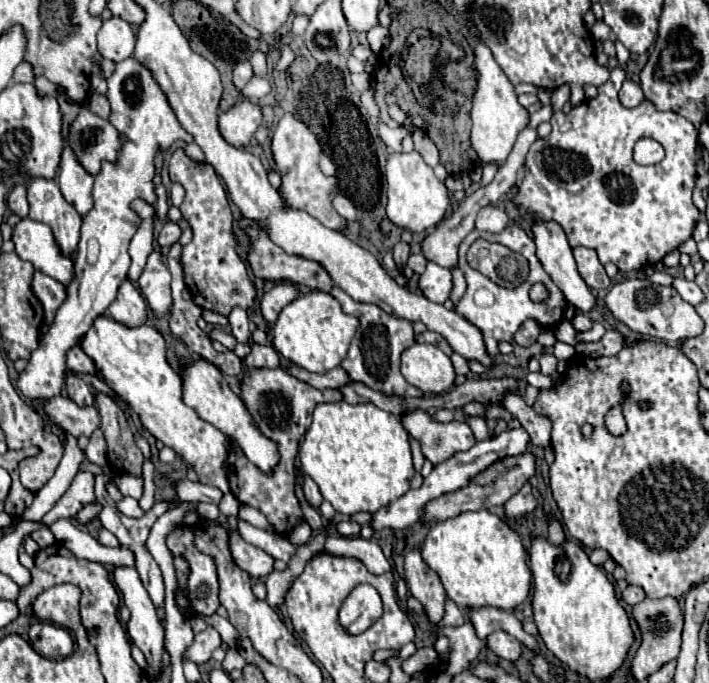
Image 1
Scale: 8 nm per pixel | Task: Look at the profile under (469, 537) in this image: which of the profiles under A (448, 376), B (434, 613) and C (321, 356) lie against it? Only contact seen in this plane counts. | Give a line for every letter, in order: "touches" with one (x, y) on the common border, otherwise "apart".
A: apart
B: touches (433, 571)
C: apart

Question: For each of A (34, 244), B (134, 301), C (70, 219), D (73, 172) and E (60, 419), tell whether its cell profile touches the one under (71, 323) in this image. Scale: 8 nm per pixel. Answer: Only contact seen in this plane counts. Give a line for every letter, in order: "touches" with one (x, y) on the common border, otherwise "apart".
A: touches (73, 271)
B: touches (116, 294)
C: touches (79, 236)
D: touches (92, 197)
E: touches (51, 397)

